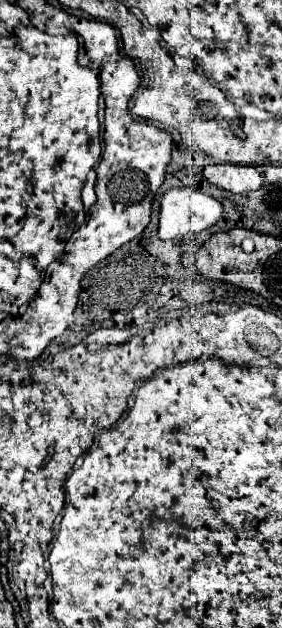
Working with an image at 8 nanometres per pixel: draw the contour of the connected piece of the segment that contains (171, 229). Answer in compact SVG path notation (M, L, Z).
M192 187L170 189L160 205L160 239L194 235L214 227L222 217L222 203Z

